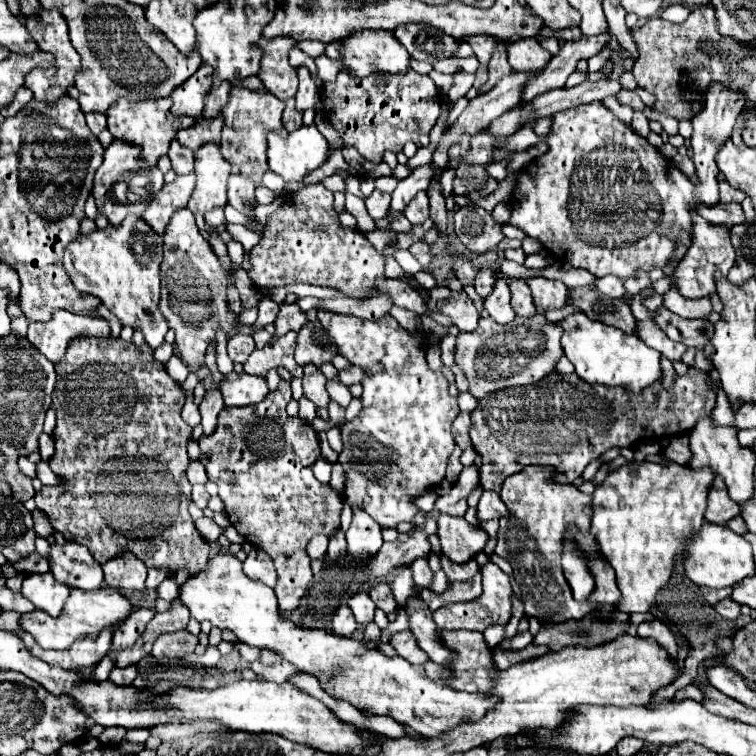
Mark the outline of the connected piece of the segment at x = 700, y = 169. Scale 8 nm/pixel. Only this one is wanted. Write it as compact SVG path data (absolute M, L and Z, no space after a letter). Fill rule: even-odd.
M712 84L710 86L710 92L706 94L706 104L704 108L694 116L692 120L692 126L694 126L694 134L692 134L692 160L694 160L694 166L696 166L696 174L700 178L700 184L696 186L696 192L698 192L698 200L702 200L702 204L718 204L718 166L716 166L716 154L718 150L722 148L724 142L728 142L732 130L734 130L734 124L736 124L736 118L740 114L740 110L744 108L746 104L746 98L740 94L740 92L734 92L732 88L726 88L722 84Z

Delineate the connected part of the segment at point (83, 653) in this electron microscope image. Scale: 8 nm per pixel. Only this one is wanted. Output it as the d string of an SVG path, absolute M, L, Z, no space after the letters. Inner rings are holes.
M102 632L98 640L78 640L68 650L44 650L34 644L34 656L42 658L50 666L60 666L64 670L84 670L94 668L110 650L112 632Z

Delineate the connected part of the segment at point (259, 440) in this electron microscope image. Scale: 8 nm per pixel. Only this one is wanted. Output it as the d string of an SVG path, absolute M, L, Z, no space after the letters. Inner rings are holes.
M256 404L250 408L224 408L218 416L218 428L210 436L202 436L198 446L202 450L200 462L206 468L206 474L212 482L218 484L218 496L224 500L226 516L238 534L264 550L276 566L278 584L274 588L278 598L278 612L282 618L288 618L294 608L298 608L300 598L304 596L310 582L310 558L306 554L306 544L314 534L324 534L332 538L340 530L340 512L344 506L342 496L332 484L322 484L312 474L312 462L320 456L318 434L308 424L298 418L284 416L276 426L268 424L268 404Z

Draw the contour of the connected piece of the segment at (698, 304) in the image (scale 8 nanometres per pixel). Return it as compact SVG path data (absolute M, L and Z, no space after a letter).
M674 288L664 294L664 306L682 318L708 318L712 312L710 298L688 300Z

